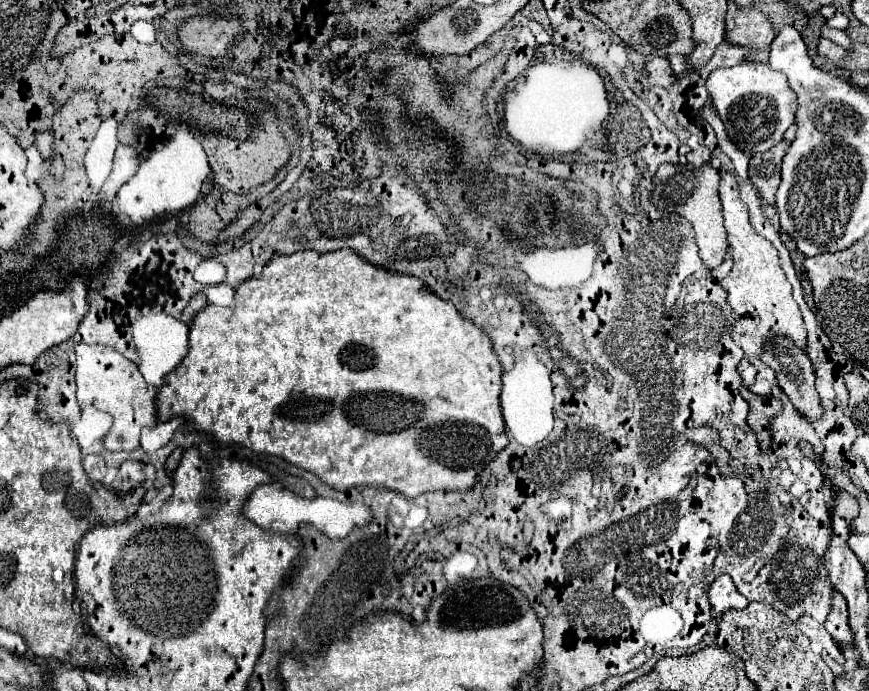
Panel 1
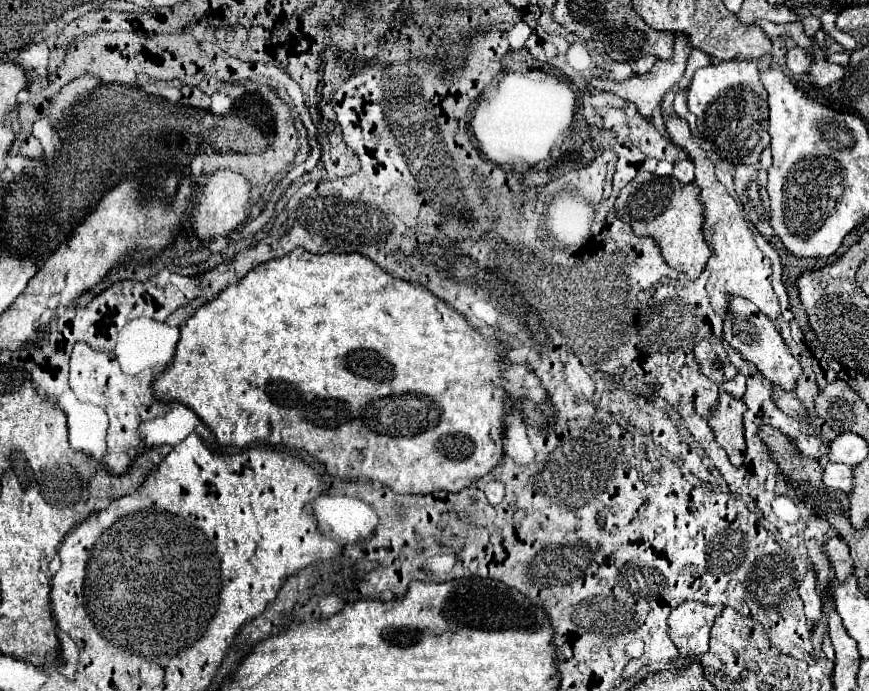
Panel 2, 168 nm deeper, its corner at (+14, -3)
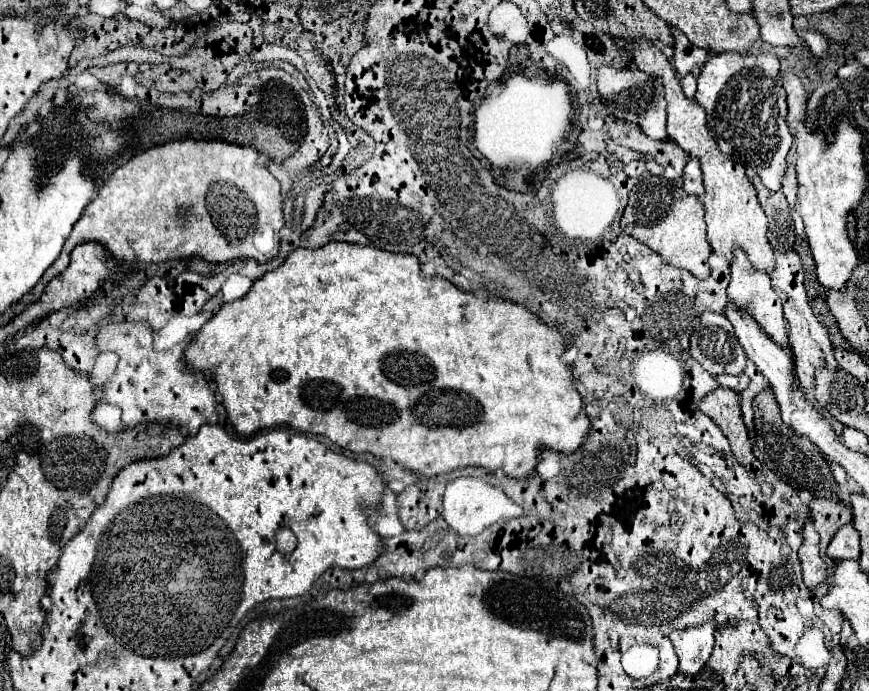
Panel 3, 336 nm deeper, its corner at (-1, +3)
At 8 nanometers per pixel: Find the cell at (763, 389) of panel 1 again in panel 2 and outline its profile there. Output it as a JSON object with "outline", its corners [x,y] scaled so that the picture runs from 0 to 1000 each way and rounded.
{"outline":[[[848,541],[843,550],[832,553],[830,562],[834,567],[839,567],[841,573],[846,573],[846,576],[855,576],[855,570],[857,570],[857,544],[855,541]]]}

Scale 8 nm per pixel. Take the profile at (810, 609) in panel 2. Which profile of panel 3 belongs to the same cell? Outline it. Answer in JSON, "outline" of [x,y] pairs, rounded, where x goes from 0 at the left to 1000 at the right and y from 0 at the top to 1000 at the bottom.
{"outline":[[[932,755],[925,761],[925,787],[918,796],[921,813],[923,813],[923,831],[925,831],[925,845],[934,854],[953,845],[953,831],[951,831],[951,813],[944,808],[941,799],[941,773]]]}

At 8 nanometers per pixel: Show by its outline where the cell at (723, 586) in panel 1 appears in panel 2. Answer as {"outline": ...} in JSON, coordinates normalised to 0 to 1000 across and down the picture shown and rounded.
{"outline":[[[786,871],[770,889],[770,923],[779,935],[784,952],[807,949],[816,938],[816,912],[820,894],[830,883],[830,874],[814,877],[807,871]]]}

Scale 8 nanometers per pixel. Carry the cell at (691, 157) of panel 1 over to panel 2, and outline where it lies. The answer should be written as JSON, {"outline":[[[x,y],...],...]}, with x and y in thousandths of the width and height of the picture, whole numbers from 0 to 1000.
{"outline":[[[784,232],[781,237],[777,237],[777,243],[774,243],[774,258],[781,260],[784,266],[797,263],[797,237],[795,237],[793,232]]]}

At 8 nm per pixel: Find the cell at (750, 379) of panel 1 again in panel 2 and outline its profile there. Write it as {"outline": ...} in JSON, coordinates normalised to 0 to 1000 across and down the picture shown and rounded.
{"outline":[[[820,486],[802,495],[797,501],[797,509],[800,509],[800,524],[804,527],[807,533],[807,541],[811,541],[816,550],[825,553],[825,556],[832,556],[841,547],[846,547],[848,535],[846,530],[839,524],[837,518],[837,509],[832,509],[830,504],[823,507],[823,509],[816,509],[816,492],[823,492]]]}

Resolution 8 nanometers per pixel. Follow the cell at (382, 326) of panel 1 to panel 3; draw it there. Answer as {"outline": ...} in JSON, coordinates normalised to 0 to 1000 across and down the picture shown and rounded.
{"outline":[[[380,350],[371,359],[354,362],[343,359],[331,368],[327,382],[313,394],[306,394],[297,402],[285,425],[276,434],[258,440],[223,486],[214,504],[216,535],[242,544],[249,556],[249,570],[255,573],[255,585],[272,625],[288,631],[301,619],[329,616],[341,625],[380,634],[391,648],[398,648],[407,657],[423,654],[435,663],[449,663],[456,671],[463,671],[472,683],[497,692],[504,686],[518,686],[527,677],[552,674],[562,686],[578,680],[589,692],[605,692],[617,674],[617,660],[621,648],[635,648],[649,657],[663,654],[672,640],[672,631],[679,622],[679,608],[667,590],[667,570],[663,564],[656,533],[644,521],[649,509],[649,489],[642,478],[626,472],[617,454],[605,446],[573,431],[550,431],[539,423],[525,420],[522,411],[502,399],[488,402],[483,397],[483,379],[474,368],[451,368],[435,359],[423,359],[400,350]]]}

